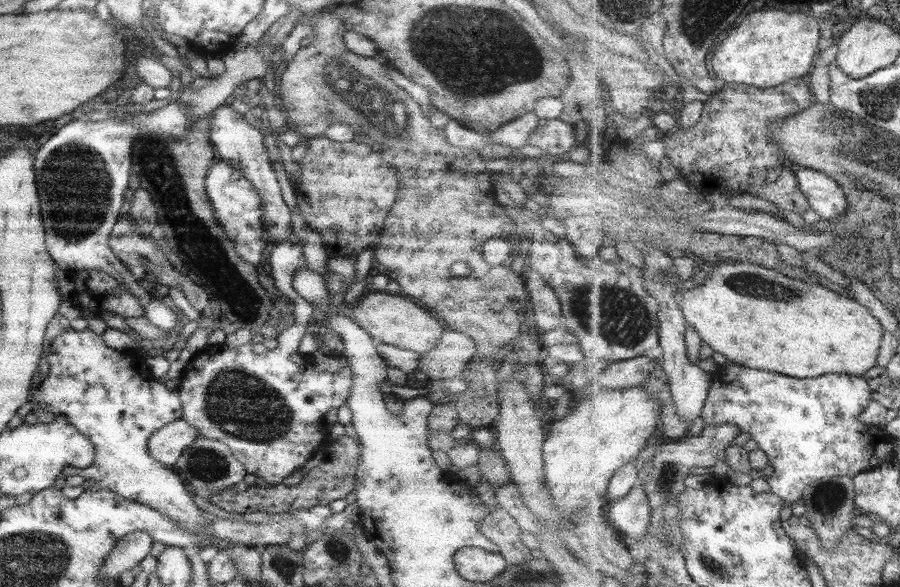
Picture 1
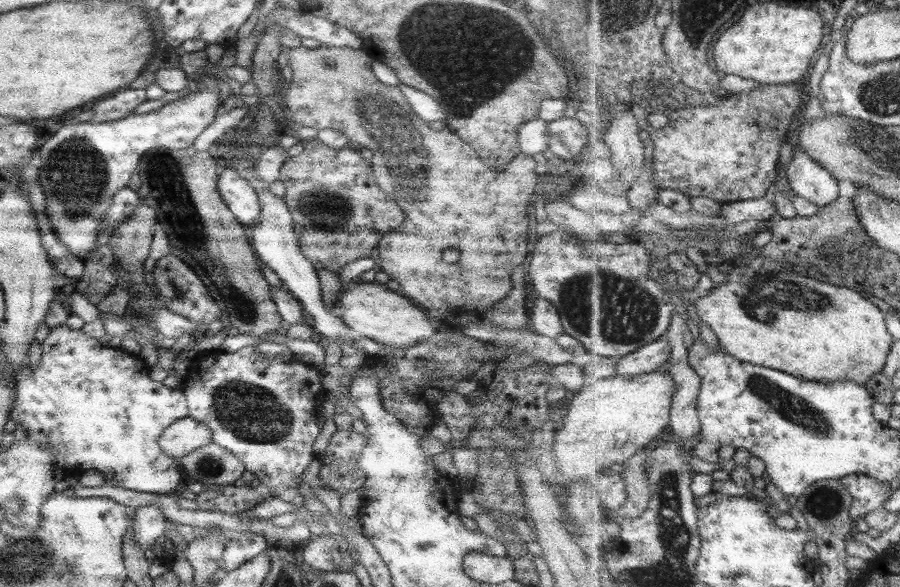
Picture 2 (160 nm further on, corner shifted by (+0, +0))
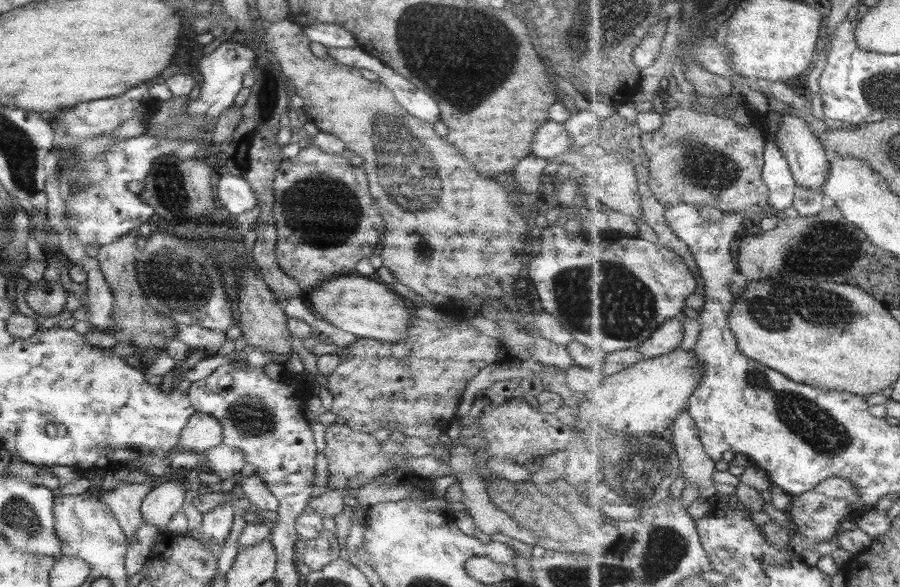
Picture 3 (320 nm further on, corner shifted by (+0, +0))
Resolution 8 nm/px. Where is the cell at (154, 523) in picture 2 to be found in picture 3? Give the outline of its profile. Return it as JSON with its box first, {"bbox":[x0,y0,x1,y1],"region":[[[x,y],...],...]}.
{"bbox":[139,476,188,531],"region":[[[184,476],[171,481],[166,479],[165,482],[152,487],[139,506],[141,521],[155,526],[158,531],[165,530],[173,514],[181,511],[183,496],[188,486]]]}

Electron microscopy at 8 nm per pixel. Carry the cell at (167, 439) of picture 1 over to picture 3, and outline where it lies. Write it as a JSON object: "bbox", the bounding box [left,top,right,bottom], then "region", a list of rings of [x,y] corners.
{"bbox":[176,411,222,454],"region":[[[194,411],[178,434],[176,444],[179,443],[183,450],[201,454],[204,450],[221,443],[221,437],[222,428],[216,418]]]}

